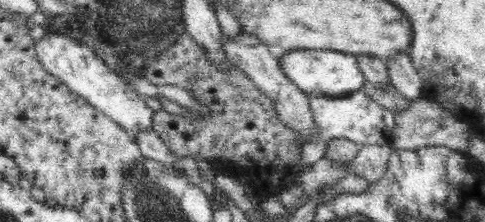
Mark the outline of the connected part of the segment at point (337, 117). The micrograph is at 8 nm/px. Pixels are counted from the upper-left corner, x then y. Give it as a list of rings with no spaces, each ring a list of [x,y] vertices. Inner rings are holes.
[[[362,89],[343,96],[311,96],[310,104],[315,124],[319,128],[319,137],[303,145],[299,155],[301,163],[314,164],[326,153],[329,141],[341,141],[343,138],[358,143],[361,147],[367,144],[389,146],[389,139],[385,139],[385,133],[392,133],[396,115],[383,108],[373,98],[369,98]]]

